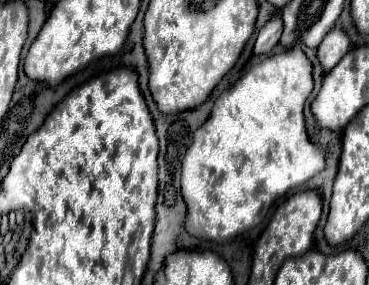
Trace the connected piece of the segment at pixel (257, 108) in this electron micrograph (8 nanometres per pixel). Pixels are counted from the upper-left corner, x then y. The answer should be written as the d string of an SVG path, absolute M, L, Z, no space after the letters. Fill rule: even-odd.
M301 47L271 55L251 67L233 87L215 101L209 119L195 131L193 143L183 157L181 195L187 205L183 227L189 235L211 241L227 241L263 221L263 205L285 195L289 189L305 185L325 167L325 151L311 143L305 133L303 105L313 89L311 63Z

